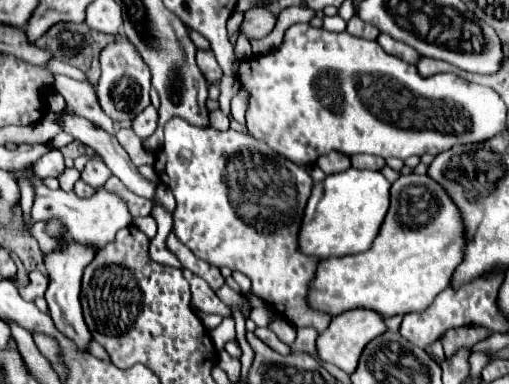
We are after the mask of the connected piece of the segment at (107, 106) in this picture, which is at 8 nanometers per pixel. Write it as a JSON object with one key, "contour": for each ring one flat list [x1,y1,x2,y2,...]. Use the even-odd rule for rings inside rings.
{"contour":[[123,35,117,37,115,43,107,45,101,53,101,79,97,85,97,97,101,103,101,109,113,119,113,121,125,121,133,119,137,113,141,113,145,107,151,105,149,101,149,89,151,89,151,73,149,67,143,63,143,59,137,55,135,47,127,43]]}

